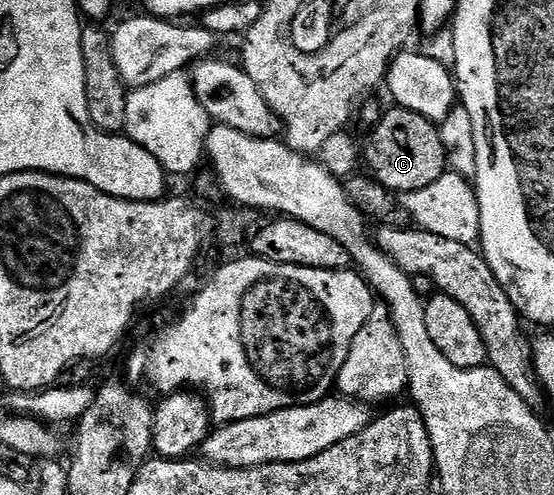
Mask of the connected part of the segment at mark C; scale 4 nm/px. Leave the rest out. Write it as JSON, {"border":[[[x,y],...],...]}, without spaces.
{"border":[[[393,105],[380,118],[376,131],[362,146],[362,162],[367,173],[397,195],[414,192],[433,184],[449,169],[443,148],[441,127],[413,110]]]}

